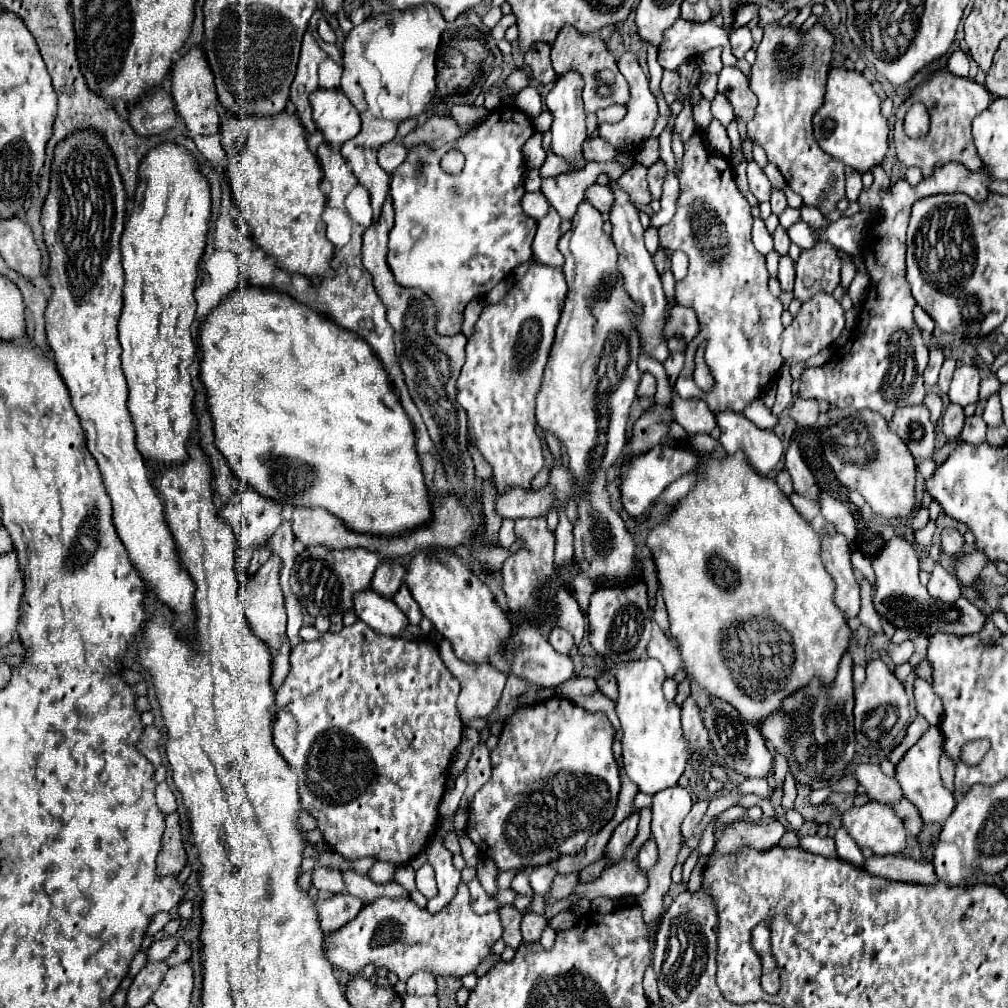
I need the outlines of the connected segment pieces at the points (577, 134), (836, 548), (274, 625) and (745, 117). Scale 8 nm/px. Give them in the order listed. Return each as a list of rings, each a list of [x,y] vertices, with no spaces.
[[[569,70],[563,76],[555,80],[555,86],[545,98],[547,110],[553,114],[553,152],[561,158],[565,158],[571,164],[571,170],[581,170],[585,166],[585,160],[581,156],[581,144],[585,142],[585,112],[583,112],[583,100],[581,100],[581,90],[583,90],[583,76],[577,70]]]
[[[821,534],[821,560],[825,564],[825,570],[831,574],[835,582],[835,594],[833,594],[835,606],[841,608],[845,618],[857,616],[861,604],[859,582],[851,566],[851,552],[845,536]]]
[[[271,556],[251,578],[251,582],[245,582],[245,610],[251,620],[251,628],[255,636],[259,636],[267,648],[271,650],[271,656],[277,654],[281,642],[285,640],[285,624],[287,624],[287,614],[285,614],[285,604],[283,604],[283,592],[279,586],[279,558]]]
[[[723,66],[723,70],[719,72],[717,88],[725,92],[739,120],[749,122],[753,118],[757,108],[757,98],[749,90],[749,78],[737,66]]]

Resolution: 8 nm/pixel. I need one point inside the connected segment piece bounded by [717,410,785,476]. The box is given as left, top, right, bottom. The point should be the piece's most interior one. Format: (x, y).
(763, 449)

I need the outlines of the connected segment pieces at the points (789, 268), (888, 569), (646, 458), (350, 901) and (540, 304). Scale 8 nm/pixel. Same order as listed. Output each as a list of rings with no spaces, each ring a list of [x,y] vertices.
[[[781,256],[779,260],[779,282],[783,292],[793,292],[793,282],[795,282],[795,264],[791,262],[789,256]]]
[[[893,536],[879,558],[873,560],[873,570],[877,574],[877,586],[873,592],[873,604],[879,614],[887,616],[897,628],[917,628],[919,632],[931,636],[935,630],[943,630],[947,634],[975,634],[985,628],[985,614],[969,602],[965,596],[961,596],[953,604],[945,604],[941,600],[935,600],[927,594],[927,588],[919,582],[919,558],[913,546],[901,538]]]
[[[659,444],[655,448],[651,448],[645,454],[639,454],[635,458],[629,460],[627,472],[621,476],[621,500],[625,510],[629,512],[631,518],[641,518],[643,512],[651,506],[651,502],[671,484],[675,482],[679,476],[691,472],[697,466],[697,458],[683,446],[671,446],[671,444]]]
[[[347,892],[333,894],[331,898],[327,898],[317,906],[321,930],[331,932],[331,930],[337,930],[339,926],[345,926],[347,922],[351,922],[351,918],[355,918],[355,914],[359,914],[361,908],[363,908],[363,902],[357,896]]]
[[[531,262],[527,274],[509,288],[503,300],[483,308],[483,314],[475,326],[475,334],[469,336],[467,362],[457,380],[457,402],[469,416],[471,442],[493,466],[493,480],[499,482],[499,486],[511,486],[511,482],[515,482],[515,486],[529,486],[545,464],[541,440],[535,428],[535,394],[541,386],[543,368],[555,338],[555,326],[559,322],[565,294],[567,284],[559,268]]]

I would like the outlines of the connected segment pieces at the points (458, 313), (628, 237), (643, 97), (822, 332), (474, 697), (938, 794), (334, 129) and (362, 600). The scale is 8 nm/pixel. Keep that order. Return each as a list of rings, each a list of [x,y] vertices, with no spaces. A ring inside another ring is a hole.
[[[497,108],[485,118],[485,122],[471,128],[455,144],[443,144],[437,150],[417,146],[393,172],[391,196],[395,202],[395,224],[389,232],[387,264],[399,286],[419,288],[431,298],[431,302],[435,304],[435,330],[439,336],[459,334],[463,326],[465,306],[473,298],[487,296],[487,292],[505,276],[509,276],[515,266],[533,258],[531,244],[537,222],[529,218],[521,208],[521,198],[525,194],[523,180],[527,170],[521,150],[531,134],[531,120],[521,110]],[[453,146],[461,148],[465,156],[465,168],[455,176],[443,172],[439,166],[443,154],[447,154]]]
[[[609,180],[609,188],[615,194],[615,202],[611,206],[609,212],[609,220],[613,224],[611,230],[611,240],[619,250],[619,272],[625,280],[625,290],[629,292],[629,296],[637,302],[643,302],[643,316],[637,320],[637,330],[641,334],[641,346],[645,348],[645,352],[653,358],[657,358],[659,362],[665,362],[669,356],[669,348],[667,348],[667,340],[663,338],[663,328],[665,328],[665,294],[659,282],[659,274],[653,266],[653,256],[647,252],[647,248],[643,246],[643,226],[639,222],[639,210],[629,202],[629,194],[617,186],[615,180]]]
[[[625,52],[617,60],[617,66],[619,66],[619,72],[625,76],[625,80],[629,82],[629,88],[631,88],[631,102],[627,102],[627,116],[617,124],[597,124],[597,134],[599,134],[599,138],[603,138],[611,146],[615,146],[617,150],[633,152],[635,146],[639,146],[645,138],[651,136],[651,130],[653,130],[653,124],[655,124],[655,118],[657,118],[657,98],[649,90],[649,80],[647,80],[645,72],[641,70],[635,52]]]
[[[815,294],[811,300],[803,302],[793,322],[783,330],[781,334],[781,356],[785,358],[785,364],[797,364],[811,356],[815,356],[819,350],[831,346],[839,334],[845,328],[845,310],[831,294]]]
[[[441,640],[439,652],[441,652],[443,662],[451,670],[451,674],[461,684],[461,694],[459,694],[459,700],[457,700],[457,710],[459,710],[463,722],[467,724],[467,720],[471,720],[471,718],[487,718],[495,710],[495,706],[499,704],[499,700],[501,700],[501,692],[505,688],[507,676],[503,672],[499,672],[495,666],[487,664],[487,662],[485,664],[469,664],[465,660],[457,658],[457,654],[453,652],[453,646],[451,646],[449,640]]]
[[[931,726],[919,738],[919,742],[905,752],[905,756],[895,766],[895,778],[897,778],[897,782],[903,790],[903,796],[913,806],[917,806],[917,810],[919,810],[925,824],[933,824],[933,822],[943,824],[955,808],[955,796],[953,796],[953,792],[949,792],[943,786],[941,776],[939,776],[939,758],[943,754],[943,742],[945,742],[945,736],[939,730],[939,726]]]
[[[317,90],[311,94],[309,102],[313,108],[313,120],[327,144],[341,146],[359,132],[359,112],[341,90]]]
[[[361,590],[353,598],[353,610],[359,620],[369,624],[377,634],[399,636],[399,632],[407,626],[407,616],[395,606],[391,598],[383,598],[375,590]]]

